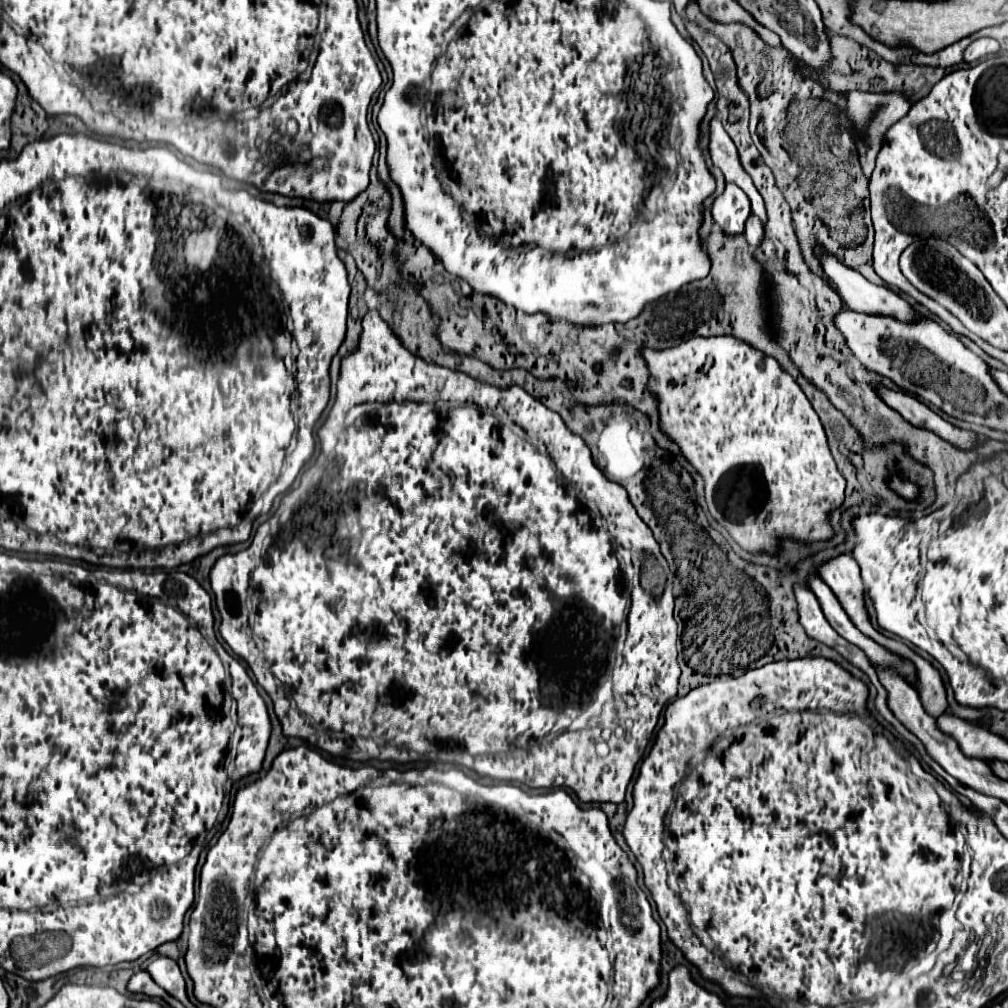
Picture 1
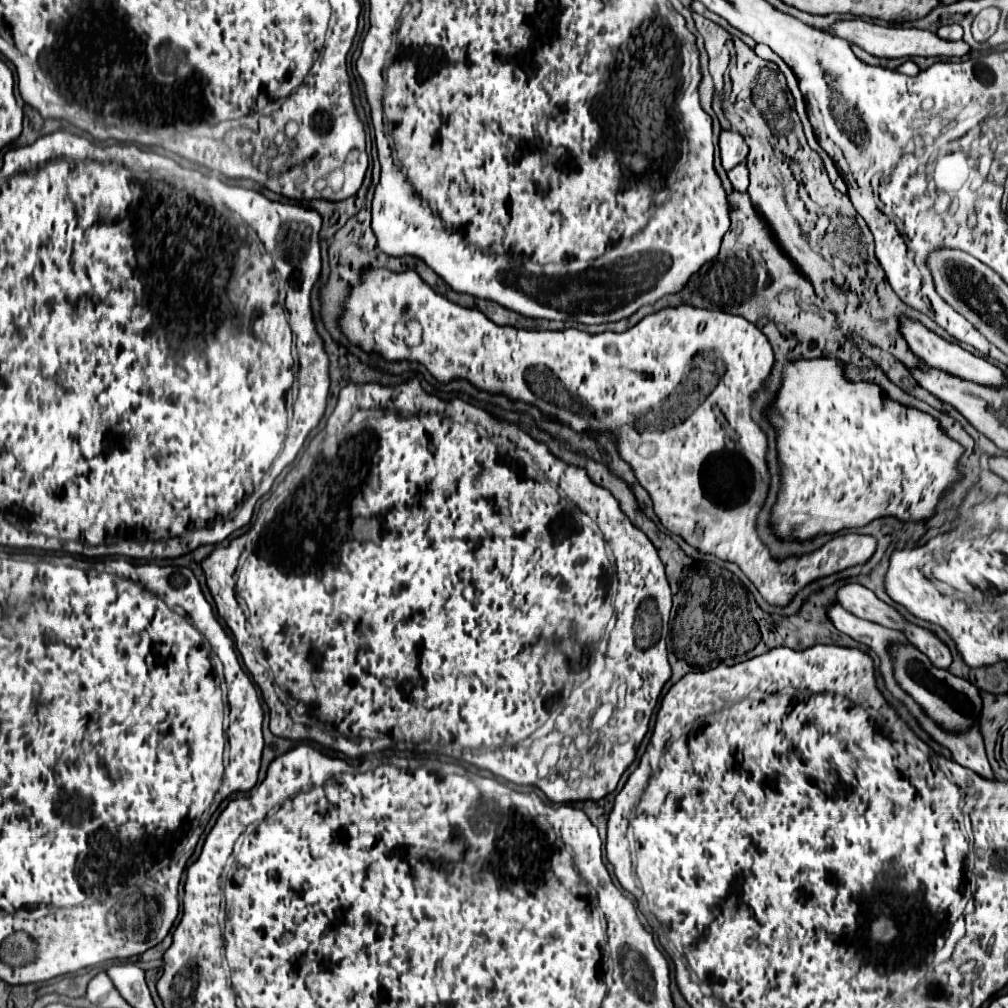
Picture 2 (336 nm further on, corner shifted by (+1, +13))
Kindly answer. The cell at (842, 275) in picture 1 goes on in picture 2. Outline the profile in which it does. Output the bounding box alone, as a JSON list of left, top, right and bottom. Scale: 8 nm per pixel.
[900,317,1006,385]

